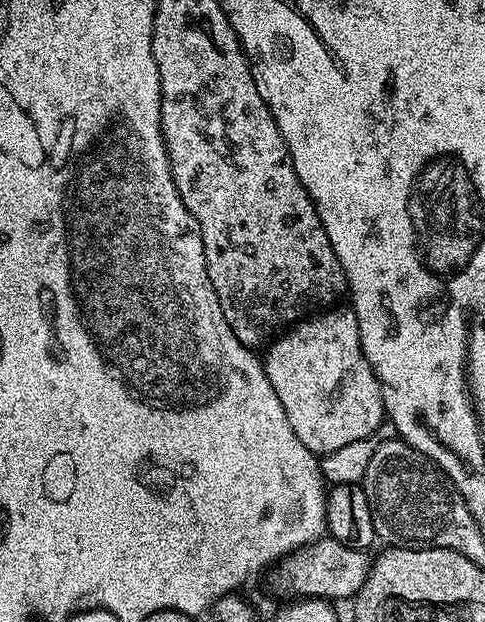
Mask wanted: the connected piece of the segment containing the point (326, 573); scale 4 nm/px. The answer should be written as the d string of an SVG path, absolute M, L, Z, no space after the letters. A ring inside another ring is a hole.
M326 534L314 544L306 544L288 556L282 556L268 573L269 584L277 592L297 591L296 595L301 598L324 598L330 602L352 601L369 573L369 555L368 551L342 544Z

